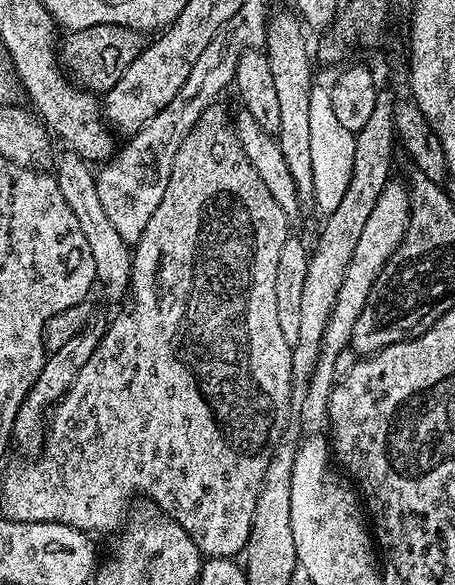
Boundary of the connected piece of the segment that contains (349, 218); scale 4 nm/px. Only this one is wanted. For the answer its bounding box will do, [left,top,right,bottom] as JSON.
[292,90,398,405]

